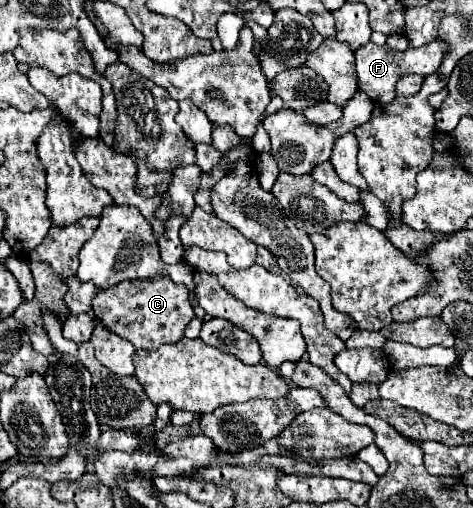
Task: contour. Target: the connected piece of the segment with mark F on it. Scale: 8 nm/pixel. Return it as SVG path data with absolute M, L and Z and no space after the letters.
M436 39L424 47L408 47L406 51L398 53L398 51L392 51L388 45L376 45L376 43L368 43L364 47L358 47L354 51L354 57L356 57L356 75L358 75L358 89L364 91L374 103L390 103L394 101L396 97L396 81L408 73L418 73L418 75L432 75L440 63L442 63L442 57L446 55L448 47L444 41Z

